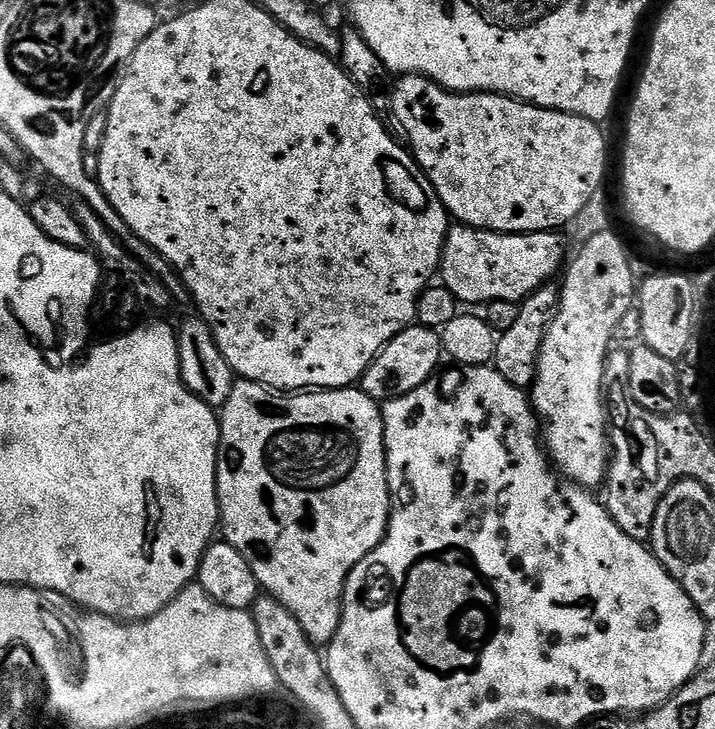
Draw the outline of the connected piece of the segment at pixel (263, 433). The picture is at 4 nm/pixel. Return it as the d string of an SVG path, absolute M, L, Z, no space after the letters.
M237 379L236 385L230 390L230 398L224 403L223 408L219 409L218 419L220 422L220 445L216 447L216 493L218 494L218 506L220 507L220 526L219 531L222 533L223 543L234 546L234 550L238 550L238 554L242 554L242 558L246 558L246 562L250 562L250 570L254 570L254 578L259 582L261 589L273 600L282 602L282 606L286 606L286 610L290 610L290 614L294 614L294 618L298 618L298 625L302 626L302 630L316 646L327 646L332 643L334 634L340 625L340 618L344 615L344 587L348 581L349 574L354 570L354 566L358 566L358 562L362 562L362 558L366 558L366 554L370 554L384 540L384 533L388 531L388 517L392 507L392 497L388 495L388 467L386 466L386 454L384 453L384 414L381 405L377 401L370 399L359 387L351 388L330 388L327 390L306 390L297 394L273 394L262 384L255 384L253 380Z

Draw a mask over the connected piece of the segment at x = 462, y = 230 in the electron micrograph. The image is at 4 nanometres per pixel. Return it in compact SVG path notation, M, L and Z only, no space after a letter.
M453 223L444 239L444 253L440 255L438 276L443 287L449 288L455 294L461 305L477 304L483 306L495 300L525 300L529 294L536 292L553 279L556 271L561 271L564 260L564 240L559 231L525 232L513 234L510 232L488 232L484 228L472 228L469 224Z

